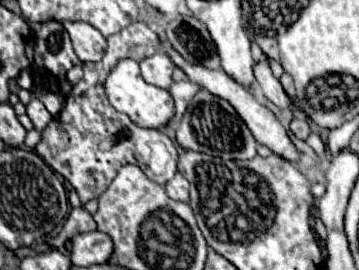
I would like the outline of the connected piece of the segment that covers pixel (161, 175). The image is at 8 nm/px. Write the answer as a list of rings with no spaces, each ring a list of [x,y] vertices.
[[[135,22],[127,28],[123,28],[121,32],[113,34],[107,38],[107,52],[103,56],[103,60],[99,62],[89,62],[89,64],[83,64],[83,78],[77,86],[73,86],[73,90],[67,94],[67,100],[65,100],[65,106],[63,110],[51,120],[51,124],[43,130],[43,140],[37,144],[35,152],[59,174],[63,174],[65,180],[71,182],[71,186],[77,190],[79,198],[81,198],[81,204],[89,202],[91,198],[99,198],[103,194],[103,190],[107,190],[107,186],[111,184],[111,180],[115,178],[115,174],[119,172],[121,166],[125,164],[135,164],[139,166],[145,176],[153,182],[159,182],[159,184],[165,184],[167,180],[171,180],[177,172],[177,148],[175,144],[159,130],[149,130],[149,128],[139,128],[137,124],[131,122],[131,118],[127,114],[119,114],[107,100],[105,96],[105,78],[107,74],[111,72],[111,68],[123,60],[123,58],[129,58],[133,56],[133,60],[141,62],[143,58],[149,58],[151,54],[157,54],[161,50],[161,36],[151,30],[145,22]]]

